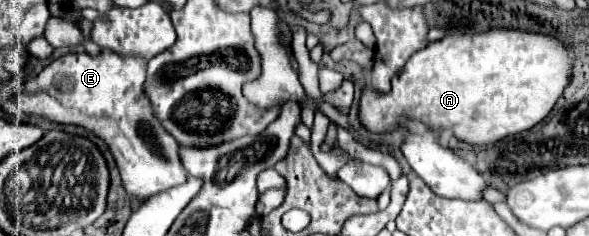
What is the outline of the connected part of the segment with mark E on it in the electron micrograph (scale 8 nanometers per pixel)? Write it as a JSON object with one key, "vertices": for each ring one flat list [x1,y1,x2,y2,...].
{"vertices":[[103,49,103,53,99,57,91,57,87,53,81,53,81,55,71,53,71,55,63,55,63,57,55,59,53,63,49,63,39,73,39,77,25,81,21,87,23,95,17,93,17,103,21,105,21,111,25,115,39,115,53,123,85,127,87,131,101,137,107,143,107,147,119,167,123,185,135,205,139,205,143,199,147,199,151,195,157,195,165,189,181,185,187,179,187,171,183,169,183,165,179,161,179,143,161,127,161,123,157,121,157,117,151,109,151,101,143,93,145,67,147,67,147,61,141,57,121,57,109,49]]}

